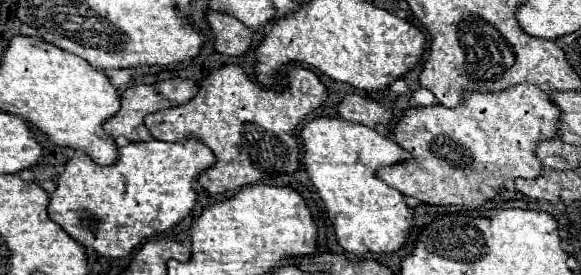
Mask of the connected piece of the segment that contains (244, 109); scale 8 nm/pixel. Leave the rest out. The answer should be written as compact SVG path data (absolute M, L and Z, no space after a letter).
M227 65L201 81L199 93L189 103L151 113L145 125L159 141L181 143L187 137L197 137L215 153L217 163L199 177L201 187L213 195L235 191L273 175L295 173L303 167L301 127L317 107L325 105L329 93L319 77L303 67L289 67L281 81L283 85L265 89L251 81L241 67Z

